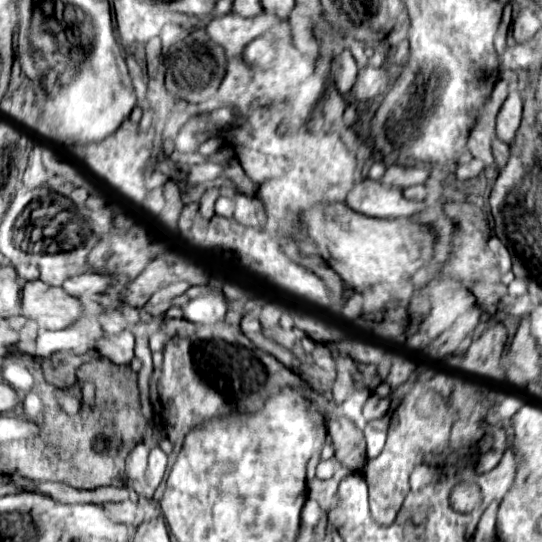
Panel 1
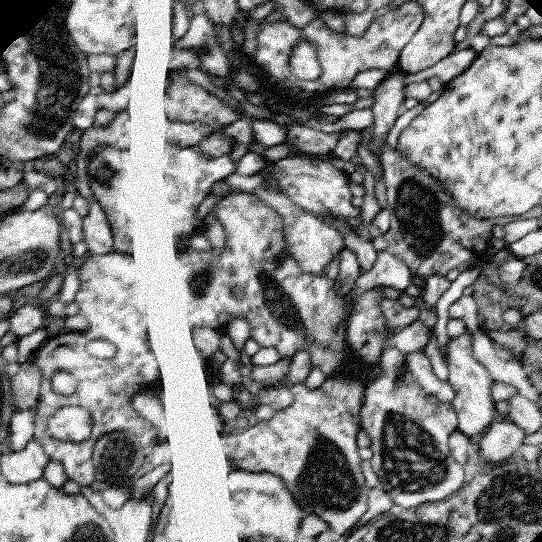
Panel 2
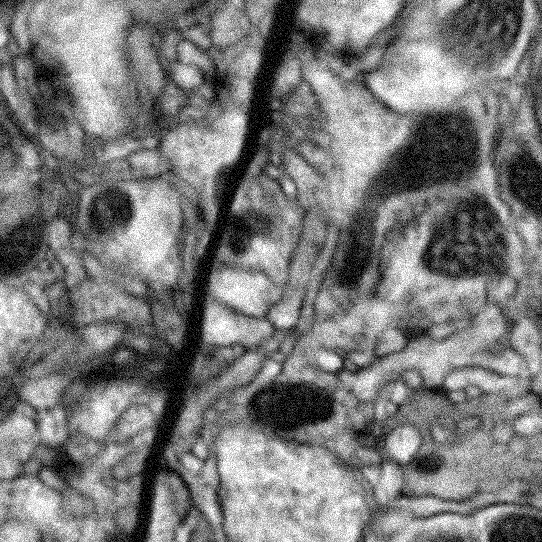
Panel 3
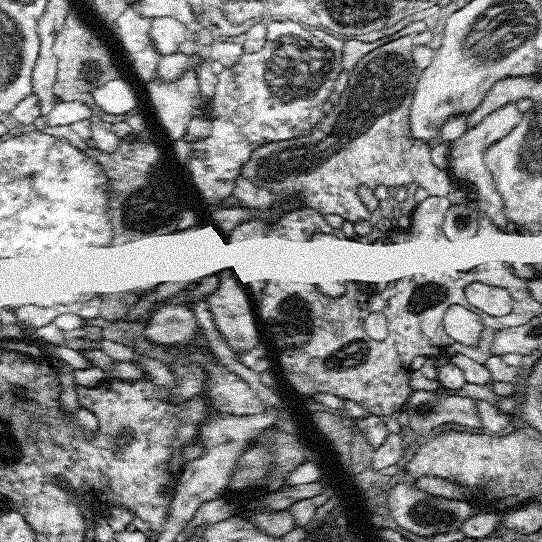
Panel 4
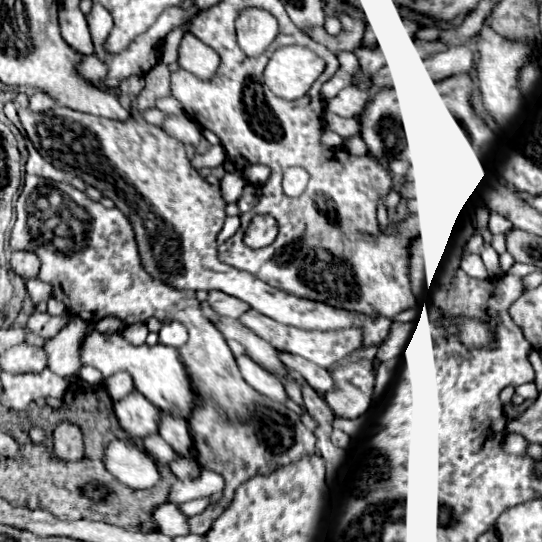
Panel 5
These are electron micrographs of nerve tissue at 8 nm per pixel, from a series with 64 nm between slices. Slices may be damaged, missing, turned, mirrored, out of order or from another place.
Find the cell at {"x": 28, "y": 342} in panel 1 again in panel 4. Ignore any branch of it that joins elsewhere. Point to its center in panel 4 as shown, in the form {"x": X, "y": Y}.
{"x": 171, "y": 64}

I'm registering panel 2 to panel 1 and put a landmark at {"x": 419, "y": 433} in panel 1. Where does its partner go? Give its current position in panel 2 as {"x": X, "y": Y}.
{"x": 331, "y": 54}

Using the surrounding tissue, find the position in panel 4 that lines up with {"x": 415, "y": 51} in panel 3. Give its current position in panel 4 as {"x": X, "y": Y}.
{"x": 463, "y": 98}

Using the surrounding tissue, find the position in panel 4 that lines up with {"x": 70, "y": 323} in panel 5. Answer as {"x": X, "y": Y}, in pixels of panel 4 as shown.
{"x": 204, "y": 87}

